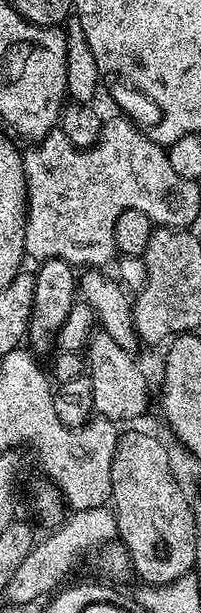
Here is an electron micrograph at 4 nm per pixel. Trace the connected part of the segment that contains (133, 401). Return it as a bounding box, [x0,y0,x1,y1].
[84,331,150,423]

